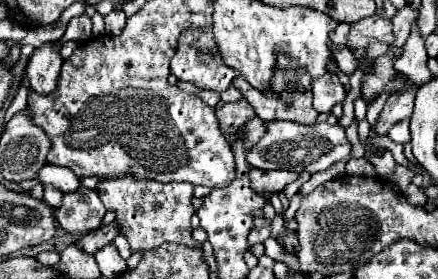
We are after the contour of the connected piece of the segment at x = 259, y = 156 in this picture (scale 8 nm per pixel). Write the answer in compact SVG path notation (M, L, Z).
M268 122L268 132L264 138L250 150L248 162L252 162L254 168L260 170L292 170L292 172L322 172L330 168L334 162L348 160L352 156L352 144L346 138L346 130L340 124L312 124L312 126L302 126L296 122Z

